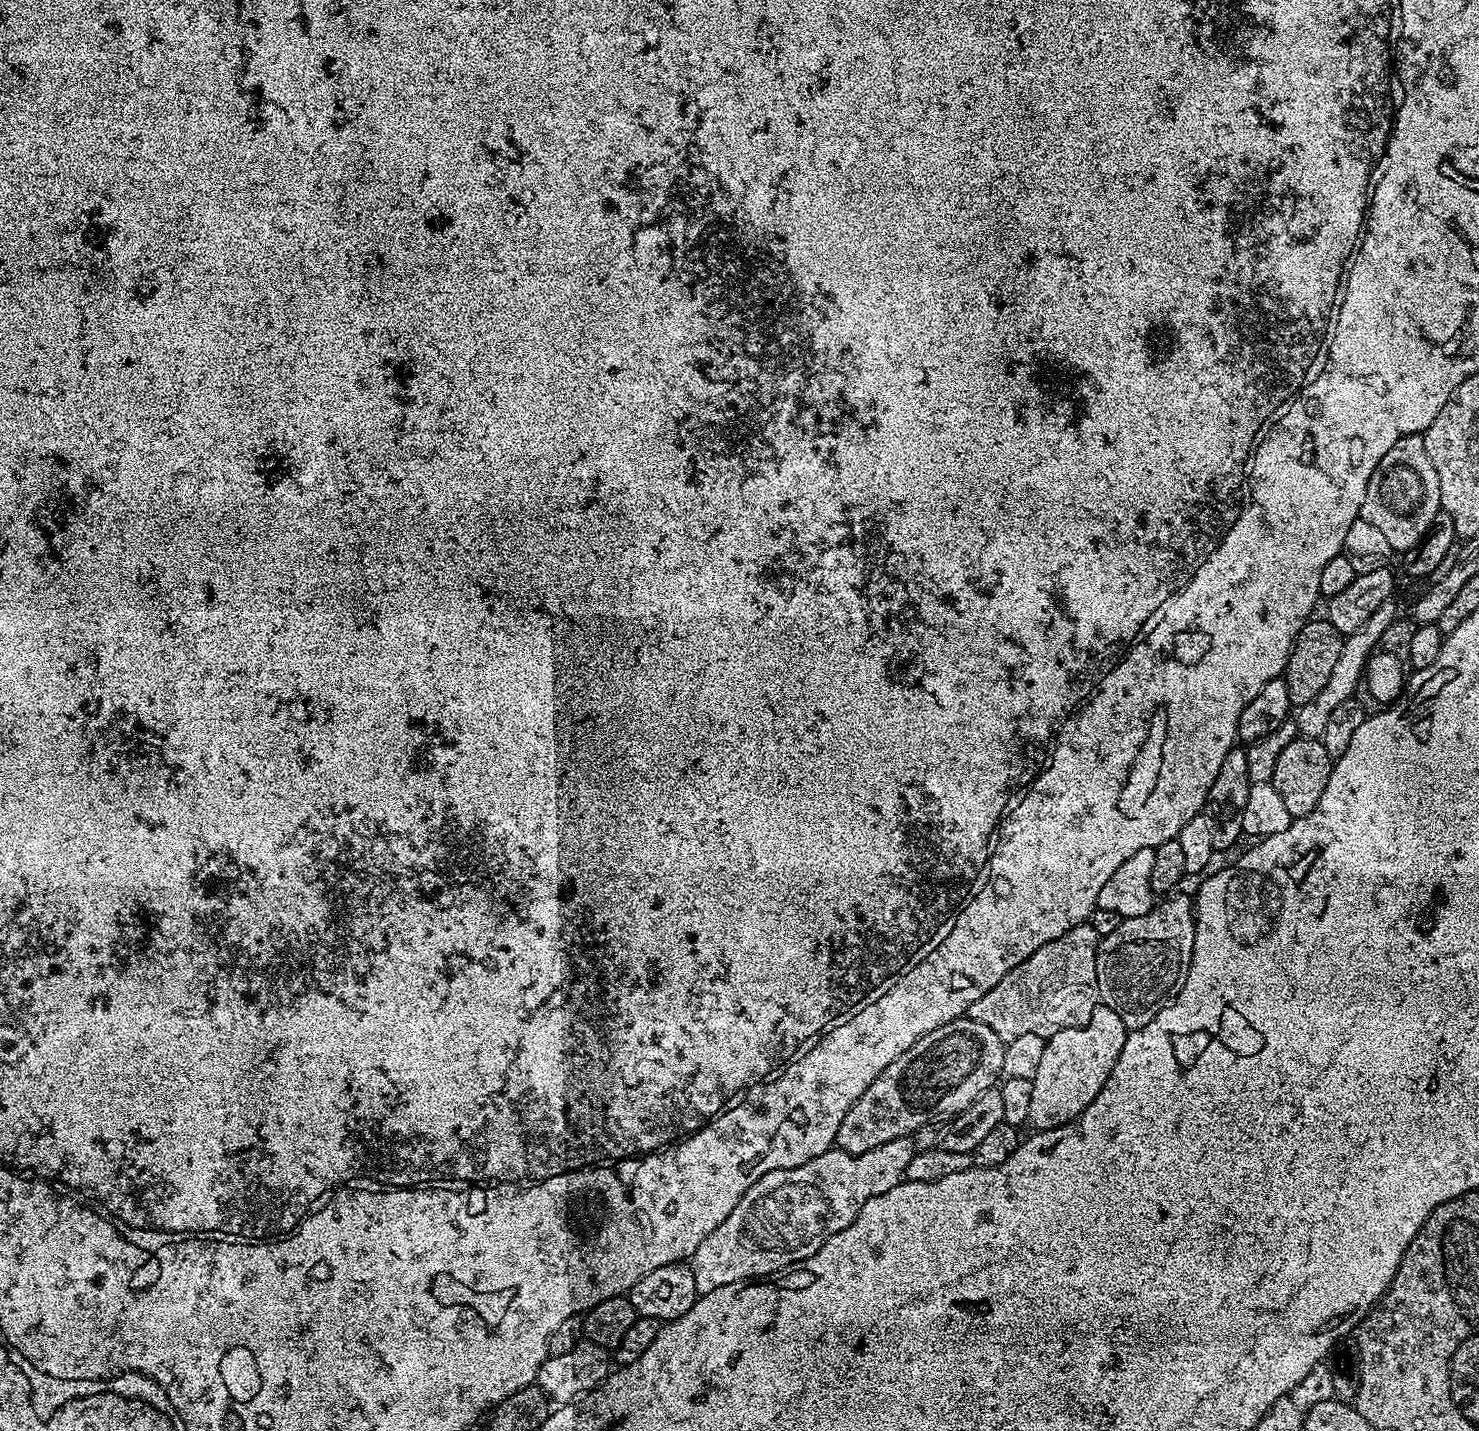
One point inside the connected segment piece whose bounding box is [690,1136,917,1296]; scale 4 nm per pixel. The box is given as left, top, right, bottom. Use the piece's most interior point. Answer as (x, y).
(787, 1215)

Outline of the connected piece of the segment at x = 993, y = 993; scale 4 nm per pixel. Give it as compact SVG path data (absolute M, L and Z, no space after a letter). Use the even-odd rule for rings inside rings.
M1088 922L1066 930L1062 938L1046 942L1046 946L1034 950L1034 954L1030 954L1026 962L1014 966L1014 970L1010 970L1010 974L1006 974L1006 978L1002 978L1002 982L994 986L994 990L986 990L986 994L982 994L982 998L978 998L978 1002L968 1008L967 1019L982 1022L982 1026L990 1026L990 1030L994 1030L994 1034L998 1034L998 1038L1005 1042L1019 1038L1021 1034L1038 1034L1047 1038L1058 1034L1058 1030L1090 1022L1090 1014L1094 1014L1100 1003L1096 959L1101 939Z

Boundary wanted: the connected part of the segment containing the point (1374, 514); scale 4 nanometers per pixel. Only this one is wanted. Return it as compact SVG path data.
M1423 435L1403 436L1398 442L1394 442L1394 446L1390 446L1386 458L1378 462L1366 486L1366 498L1362 498L1360 519L1372 523L1388 539L1392 549L1403 554L1428 533L1428 527L1441 510L1438 470L1434 470L1434 462L1430 462L1430 454L1426 454Z

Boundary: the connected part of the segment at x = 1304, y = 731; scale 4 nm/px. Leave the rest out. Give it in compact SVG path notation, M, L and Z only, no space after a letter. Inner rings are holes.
M1392 602L1383 604L1360 629L1356 632L1347 633L1343 637L1342 654L1338 654L1338 663L1335 664L1333 672L1330 673L1326 686L1322 686L1322 690L1318 690L1318 694L1314 694L1314 698L1310 698L1310 702L1301 704L1295 709L1296 731L1301 737L1309 740L1321 739L1326 730L1326 722L1330 719L1330 714L1334 710L1338 710L1338 706L1342 706L1342 702L1351 700L1357 695L1356 688L1358 692L1362 681L1365 679L1364 667L1378 642L1378 638L1382 638L1382 630L1386 630L1386 626L1390 626L1398 618L1398 612L1396 612L1394 605L1395 603Z

